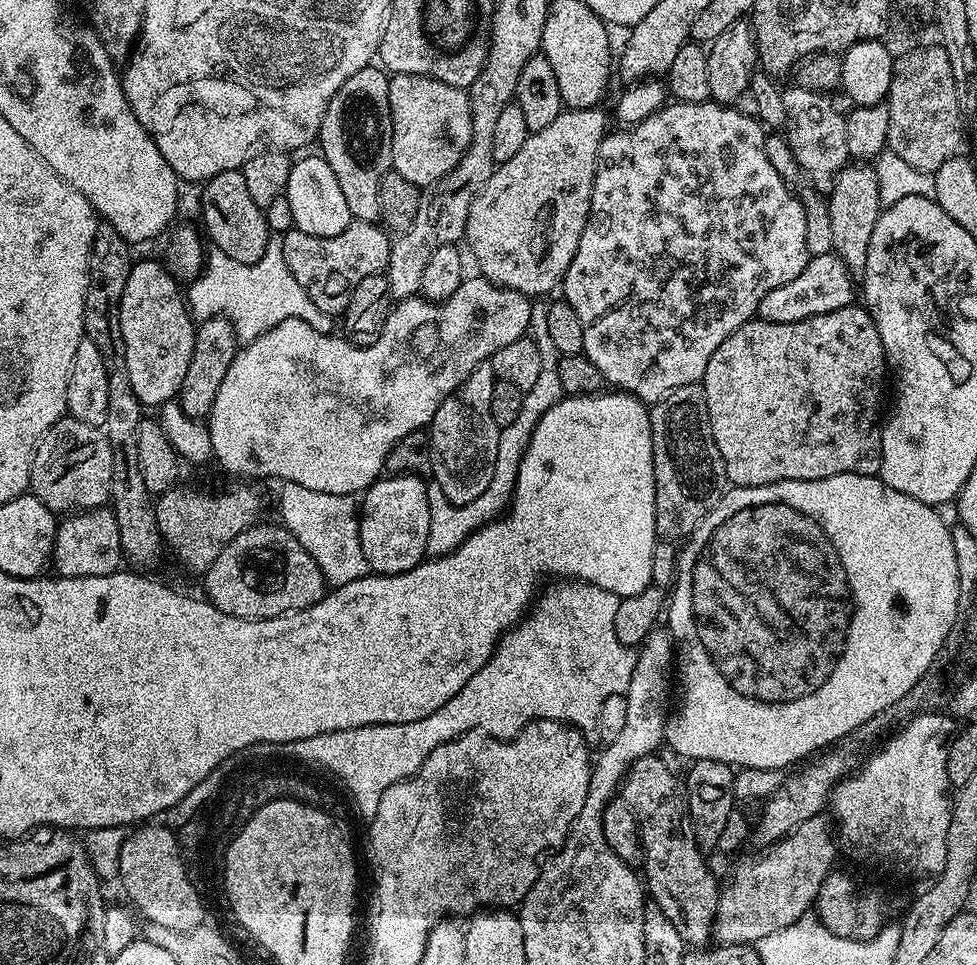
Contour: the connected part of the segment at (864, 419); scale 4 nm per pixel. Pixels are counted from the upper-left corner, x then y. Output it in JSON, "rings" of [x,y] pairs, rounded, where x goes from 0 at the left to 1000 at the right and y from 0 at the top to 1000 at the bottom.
{"rings":[[[883,317],[850,321],[850,325],[837,325],[821,334],[784,334],[777,330],[766,332],[755,342],[751,342],[751,346],[747,346],[747,350],[743,350],[743,354],[739,354],[735,363],[731,363],[731,367],[727,367],[727,376],[723,378],[723,388],[719,395],[727,446],[735,462],[735,470],[739,470],[745,502],[755,506],[771,506],[801,497],[840,497],[858,491],[898,492],[901,488],[901,467],[903,466],[901,409],[905,406],[905,390],[907,394],[903,350],[899,350],[899,342],[895,338],[893,326]]]}

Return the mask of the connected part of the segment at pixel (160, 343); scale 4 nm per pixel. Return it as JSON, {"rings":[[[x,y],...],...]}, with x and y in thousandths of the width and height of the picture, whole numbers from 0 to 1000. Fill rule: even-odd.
{"rings":[[[140,268],[133,280],[133,288],[129,288],[129,301],[125,301],[123,314],[129,383],[133,387],[133,400],[137,400],[137,408],[141,408],[144,420],[147,421],[171,419],[183,411],[186,392],[190,392],[190,382],[194,380],[194,367],[199,367],[201,336],[192,321],[189,304],[183,298],[185,295],[181,287],[169,275],[168,278],[160,269]]]}

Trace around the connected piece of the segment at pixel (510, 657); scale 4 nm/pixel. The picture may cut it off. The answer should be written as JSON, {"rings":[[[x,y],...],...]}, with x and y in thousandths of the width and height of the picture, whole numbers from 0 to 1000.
{"rings":[[[586,600],[566,605],[569,605],[566,609],[558,608],[552,615],[536,641],[512,660],[497,690],[493,690],[493,694],[489,694],[489,698],[485,698],[485,703],[481,703],[481,707],[477,707],[477,711],[473,711],[456,732],[448,732],[444,740],[436,740],[436,744],[428,748],[384,750],[378,754],[359,754],[353,759],[335,759],[321,765],[303,767],[303,783],[315,784],[315,788],[343,796],[359,813],[368,838],[376,846],[383,846],[387,844],[387,831],[391,831],[391,823],[396,817],[420,806],[445,775],[475,759],[490,756],[508,767],[515,767],[533,759],[544,746],[567,746],[592,754],[603,772],[611,772],[614,767],[610,756],[613,733],[621,723],[643,717],[652,675],[633,665],[633,657],[628,657],[628,636],[633,633],[636,619],[624,611]]]}

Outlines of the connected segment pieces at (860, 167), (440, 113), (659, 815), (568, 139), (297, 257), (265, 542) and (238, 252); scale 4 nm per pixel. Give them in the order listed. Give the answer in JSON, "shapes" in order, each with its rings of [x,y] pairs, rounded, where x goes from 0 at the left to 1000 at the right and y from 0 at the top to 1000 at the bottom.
{"shapes":[[[[869,168],[856,182],[846,204],[850,218],[850,235],[854,255],[852,261],[873,287],[884,285],[886,276],[886,259],[890,259],[890,242],[895,242],[895,234],[899,230],[903,212],[899,205],[899,187],[896,173],[884,168]]],[[[404,76],[398,82],[401,173],[416,189],[437,197],[471,170],[483,142],[483,119],[476,92],[432,77]]],[[[675,782],[658,783],[653,785],[653,790],[643,793],[637,828],[645,839],[649,839],[653,852],[655,876],[659,882],[657,908],[666,936],[671,937],[686,955],[690,955],[701,979],[724,979],[731,970],[733,940],[739,920],[736,915],[733,917],[733,908],[725,901],[722,884],[716,882],[710,868],[700,808],[684,797]]],[[[617,111],[609,112],[588,112],[584,114],[574,114],[571,122],[563,126],[563,131],[558,131],[556,135],[551,135],[541,139],[538,147],[534,147],[534,155],[522,164],[522,168],[511,171],[508,177],[504,179],[502,189],[493,193],[489,205],[481,213],[481,222],[477,226],[477,238],[475,239],[475,249],[483,252],[483,265],[487,268],[490,285],[503,294],[509,294],[511,298],[521,298],[527,303],[541,309],[557,309],[574,297],[577,292],[579,280],[583,280],[583,272],[588,272],[588,263],[592,263],[592,251],[596,251],[596,238],[600,238],[600,226],[604,222],[604,205],[608,197],[608,184],[610,183],[610,173],[612,172],[612,155],[616,151],[620,138],[623,136],[622,120],[617,116]]],[[[361,228],[350,242],[342,242],[342,247],[325,247],[321,242],[313,242],[305,238],[302,234],[290,241],[286,246],[289,251],[289,267],[293,267],[293,276],[297,276],[297,284],[301,284],[305,296],[317,305],[317,313],[325,317],[325,321],[337,325],[350,325],[358,313],[358,305],[366,297],[366,292],[371,288],[388,286],[397,277],[399,259],[401,258],[401,249],[398,241],[394,239],[388,231],[380,232],[374,228]]],[[[263,541],[252,548],[208,594],[211,621],[223,632],[249,642],[275,642],[316,630],[332,619],[334,606],[325,582],[313,574],[313,566],[286,542]]],[[[241,174],[240,176],[227,176],[227,180],[219,180],[219,184],[215,184],[214,187],[208,188],[206,195],[209,195],[209,196],[207,196],[205,199],[205,224],[207,227],[209,227],[209,236],[210,237],[208,236],[208,239],[211,241],[211,245],[212,245],[211,239],[213,239],[213,245],[215,248],[217,248],[217,251],[215,251],[216,256],[222,257],[223,259],[227,259],[227,263],[231,263],[231,267],[240,267],[240,272],[252,272],[253,274],[259,274],[260,272],[264,272],[264,267],[268,267],[268,263],[272,263],[272,255],[274,254],[274,250],[276,248],[276,239],[273,234],[273,226],[271,224],[271,217],[266,216],[264,213],[264,209],[260,209],[260,205],[256,205],[256,197],[255,197],[255,195],[252,194],[252,184],[249,183],[247,175]]]]}

